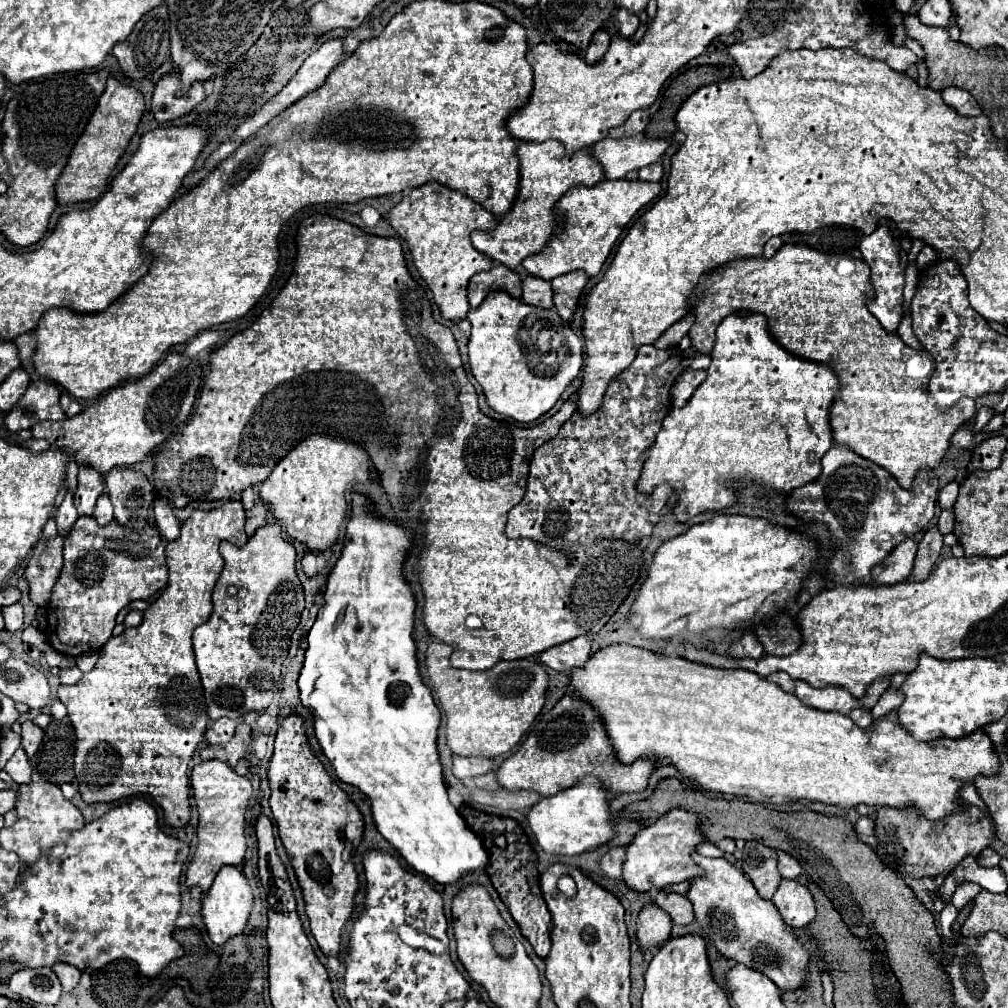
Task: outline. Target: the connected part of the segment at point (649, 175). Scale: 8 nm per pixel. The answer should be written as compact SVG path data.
M661 161L649 165L649 167L643 167L639 169L639 181L659 181L663 175L663 165Z

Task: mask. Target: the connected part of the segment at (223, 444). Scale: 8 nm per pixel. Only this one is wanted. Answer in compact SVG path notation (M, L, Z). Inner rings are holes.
M315 215L315 217L309 217L301 223L299 235L297 235L297 245L299 245L299 253L295 259L295 271L293 271L289 283L283 287L283 291L275 297L271 307L265 309L261 313L259 321L255 321L249 329L233 335L223 347L219 347L217 351L211 353L211 373L209 373L209 377L199 393L195 415L191 415L189 423L183 427L183 431L177 437L173 437L167 445L163 445L157 451L155 475L153 475L157 495L171 499L175 507L185 507L197 499L203 499L203 501L231 499L233 495L245 491L247 487L263 483L271 475L273 467L293 447L297 447L303 439L307 439L313 433L353 441L355 445L363 447L369 453L375 469L379 471L383 489L385 489L387 499L391 503L391 509L395 513L395 521L399 521L403 525L417 525L423 531L425 543L423 543L421 555L417 557L417 577L419 577L419 583L421 583L421 589L425 595L423 623L433 637L437 637L443 643L447 643L449 647L453 647L451 667L471 669L471 671L487 671L503 659L511 661L511 659L533 657L533 655L537 655L549 647L555 647L559 643L571 641L571 639L581 637L581 635L597 633L609 621L609 617L617 611L617 607L625 599L627 591L635 583L639 569L641 569L641 561L643 561L641 547L639 545L629 547L621 541L607 541L607 543L601 541L595 547L577 549L575 551L577 555L575 553L561 555L561 551L543 547L531 539L507 539L503 533L503 527L507 521L507 511L513 505L517 505L525 495L527 469L529 469L529 459L531 459L533 451L539 445L543 445L547 439L553 439L557 435L559 427L575 413L573 399L565 401L563 407L553 417L545 419L539 425L525 427L525 429L515 425L515 423L489 419L477 407L477 393L465 375L453 333L445 325L441 325L433 319L431 303L429 303L425 291L411 279L407 265L405 265L401 243L397 239L369 235L363 229L359 229L347 221L341 221L341 219L335 219L329 215ZM557 581L563 581L563 585L567 589L565 597L555 595Z

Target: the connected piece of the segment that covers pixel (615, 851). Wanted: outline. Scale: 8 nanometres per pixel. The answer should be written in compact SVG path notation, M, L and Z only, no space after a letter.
M611 847L599 861L599 867L601 871L607 875L607 877L613 877L613 879L619 879L621 877L621 863L625 859L625 849L623 847Z

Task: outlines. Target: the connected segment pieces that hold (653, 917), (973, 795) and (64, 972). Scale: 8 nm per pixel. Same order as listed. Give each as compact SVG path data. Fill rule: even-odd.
M647 905L637 917L637 943L643 953L659 947L669 939L673 921L657 905Z
M963 785L961 788L962 798L969 803L976 804L982 811L987 812L987 807L978 795L974 785Z
M55 963L53 967L53 973L59 977L61 985L63 985L63 991L71 991L77 983L79 983L79 975L81 971L73 965L67 965L67 963Z

